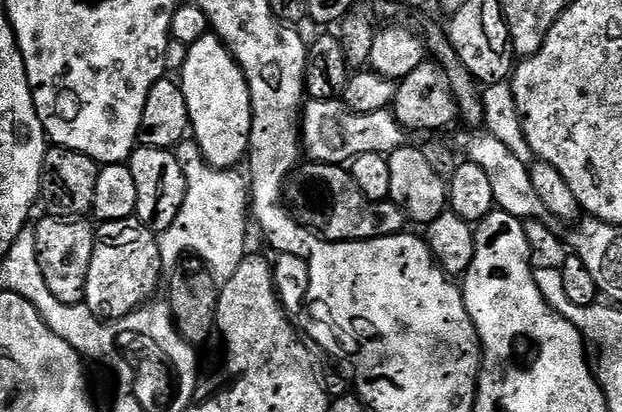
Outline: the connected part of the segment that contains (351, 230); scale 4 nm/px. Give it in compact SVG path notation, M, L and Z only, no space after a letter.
M304 163L286 182L286 201L303 224L326 241L369 241L405 232L408 216L391 199L371 201L342 165Z

